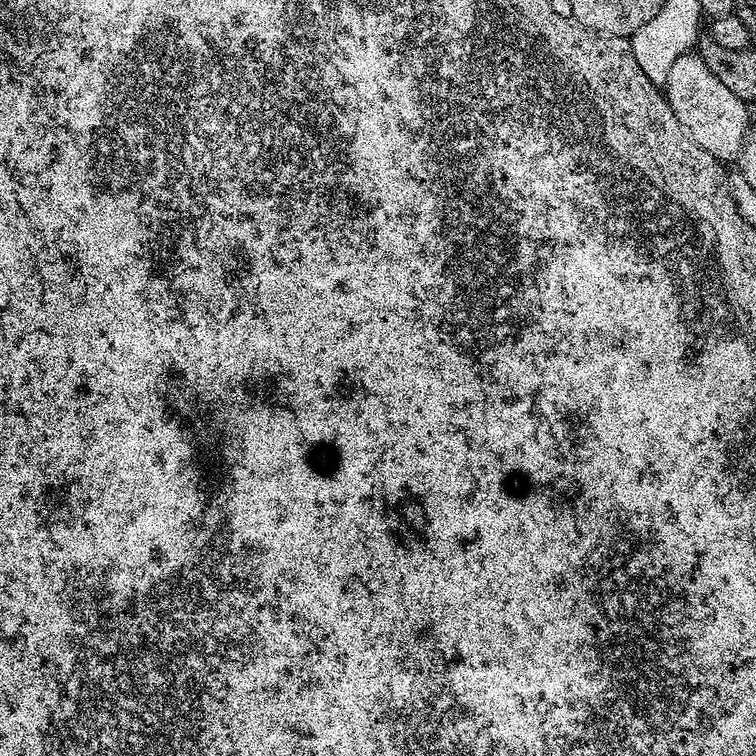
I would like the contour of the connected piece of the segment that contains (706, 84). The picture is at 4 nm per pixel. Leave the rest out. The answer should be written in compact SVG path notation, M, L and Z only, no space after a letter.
M691 52L682 55L670 68L670 74L667 75L667 82L664 86L664 93L668 104L673 110L678 122L687 131L688 136L700 149L713 154L716 160L721 162L735 161L744 145L744 140L750 130L748 125L748 104L736 94L731 93L725 85L714 74L707 69L706 64L702 62L699 53Z

